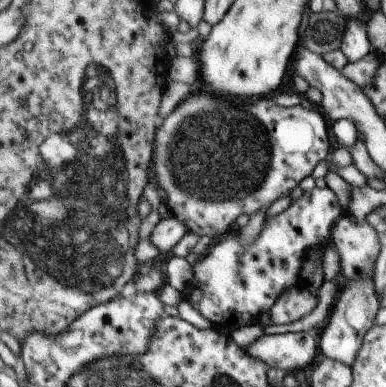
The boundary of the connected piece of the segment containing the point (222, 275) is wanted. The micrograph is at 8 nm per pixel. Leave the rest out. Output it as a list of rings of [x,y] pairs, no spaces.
[[[314,187],[304,192],[298,202],[293,202],[292,206],[284,210],[280,216],[272,216],[268,222],[265,222],[254,244],[244,246],[238,238],[237,231],[223,238],[217,238],[215,245],[210,245],[203,256],[195,259],[194,280],[190,288],[182,291],[183,297],[188,298],[195,309],[208,321],[217,324],[221,330],[229,331],[229,334],[237,328],[260,322],[260,316],[264,312],[270,312],[286,290],[306,284],[302,280],[302,268],[308,258],[308,252],[314,250],[316,246],[331,245],[334,224],[337,224],[338,219],[344,214],[343,211],[344,208],[334,190],[327,187]]]

